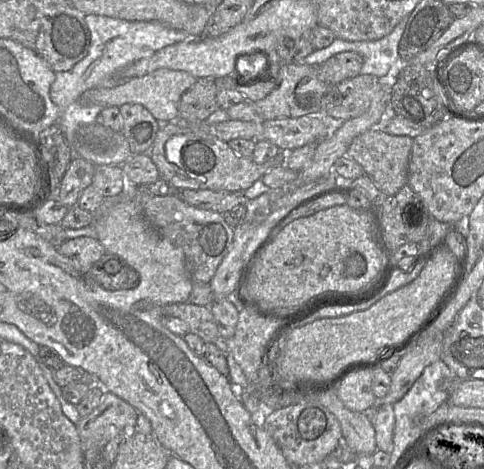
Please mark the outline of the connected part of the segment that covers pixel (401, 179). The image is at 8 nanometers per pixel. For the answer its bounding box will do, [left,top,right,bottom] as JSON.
[346,128,413,196]

